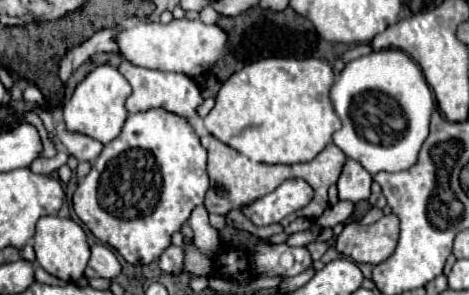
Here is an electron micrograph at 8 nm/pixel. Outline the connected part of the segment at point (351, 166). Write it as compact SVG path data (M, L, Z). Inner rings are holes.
M346 159L342 175L338 179L338 199L362 201L370 197L372 175L354 159Z

